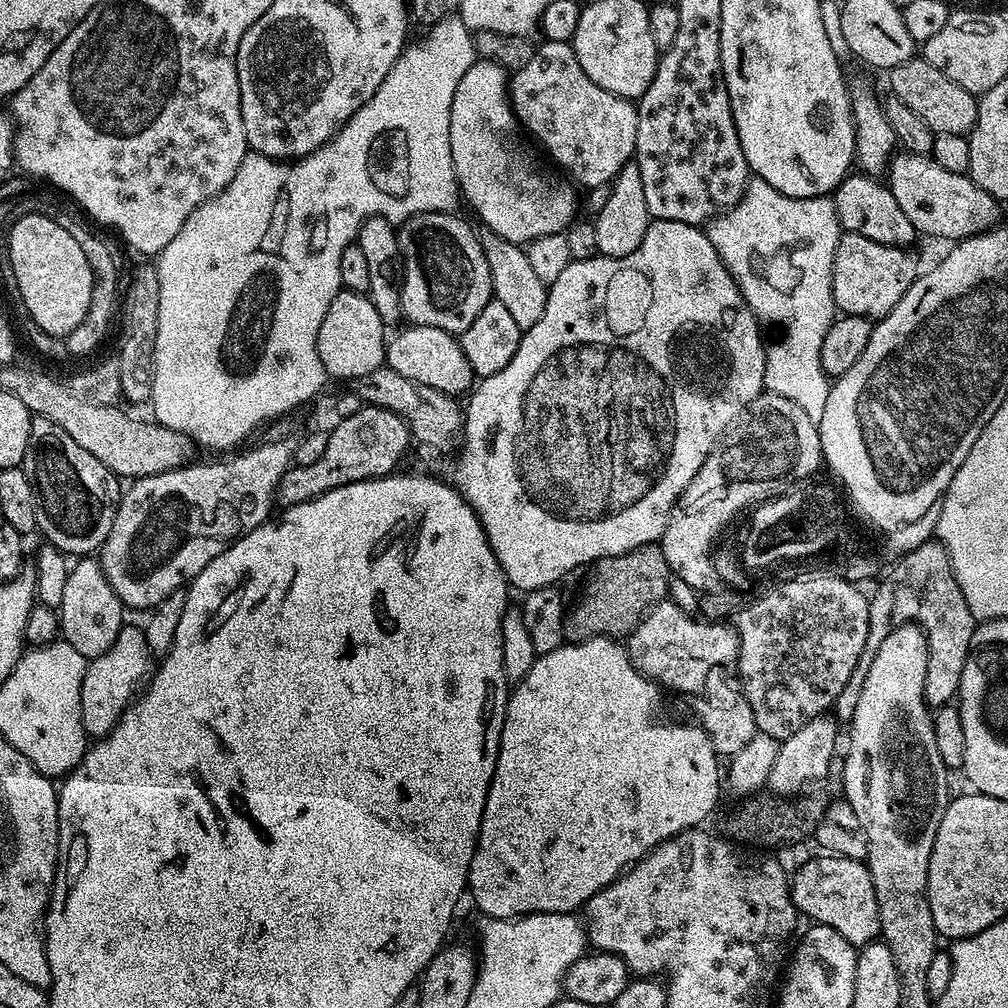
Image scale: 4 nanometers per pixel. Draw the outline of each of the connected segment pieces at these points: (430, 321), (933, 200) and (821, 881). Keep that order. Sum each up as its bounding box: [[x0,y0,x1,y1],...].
[[396,212,494,334],[886,154,1001,242],[791,854,880,946]]

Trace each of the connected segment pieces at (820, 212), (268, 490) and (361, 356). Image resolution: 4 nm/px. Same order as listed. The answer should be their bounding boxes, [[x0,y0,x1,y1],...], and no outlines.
[[706,178,842,422],[98,440,294,609],[318,290,386,382]]

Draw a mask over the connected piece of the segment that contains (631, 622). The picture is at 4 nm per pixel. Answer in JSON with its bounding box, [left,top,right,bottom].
[564,543,670,642]

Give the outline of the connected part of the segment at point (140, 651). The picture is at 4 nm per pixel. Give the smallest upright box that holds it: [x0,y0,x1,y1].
[78,626,154,738]

